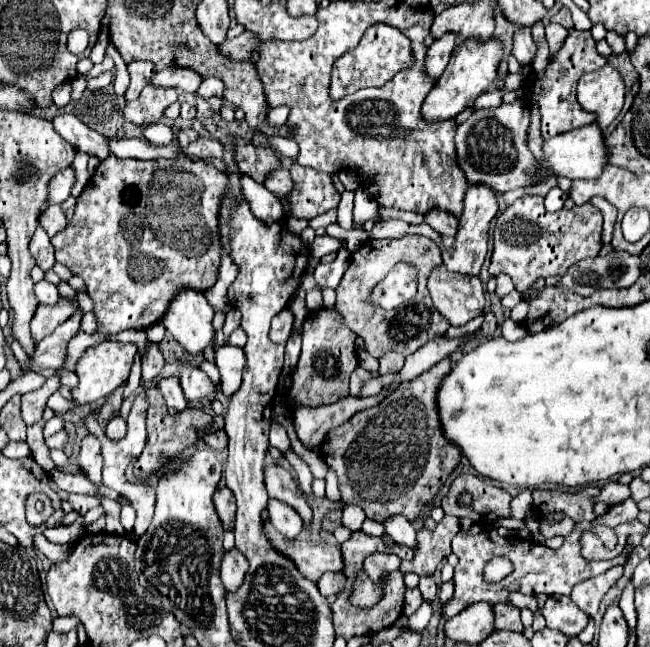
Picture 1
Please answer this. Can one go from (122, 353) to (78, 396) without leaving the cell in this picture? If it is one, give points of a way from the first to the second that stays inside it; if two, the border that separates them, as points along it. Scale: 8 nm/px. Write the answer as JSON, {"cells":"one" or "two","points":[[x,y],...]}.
{"cells":"one","points":[[111,358]]}

